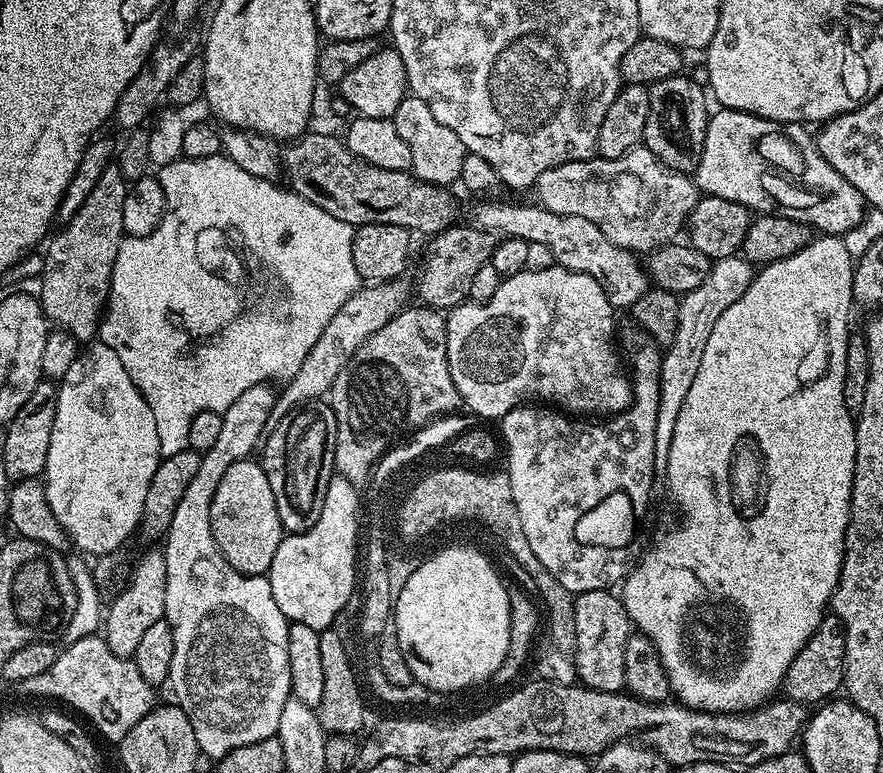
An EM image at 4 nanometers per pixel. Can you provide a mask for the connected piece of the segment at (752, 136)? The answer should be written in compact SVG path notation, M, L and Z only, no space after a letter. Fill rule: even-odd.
M732 108L717 109L708 119L703 150L694 169L694 181L699 191L705 195L738 202L758 214L780 214L800 221L814 230L816 228L815 231L823 235L842 236L864 219L864 195L822 158L813 135L809 135L804 128L807 127L798 122L780 124L776 120L763 119Z

